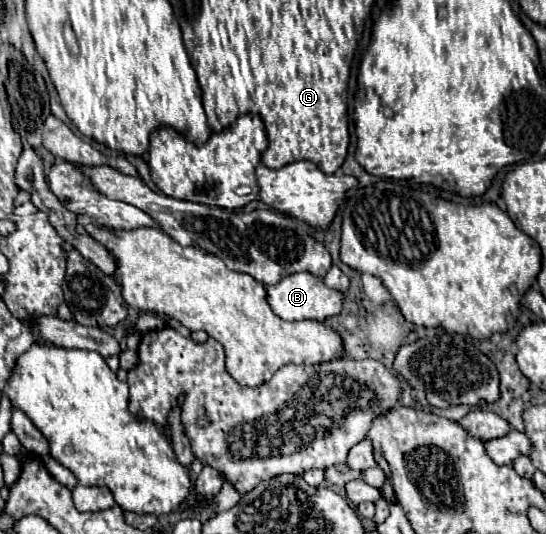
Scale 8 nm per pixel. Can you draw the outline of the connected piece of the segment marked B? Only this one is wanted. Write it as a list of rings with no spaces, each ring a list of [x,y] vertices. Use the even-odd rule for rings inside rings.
[[[294,273],[284,277],[278,285],[268,287],[268,301],[272,305],[272,311],[284,319],[284,321],[302,321],[302,319],[316,319],[324,321],[336,313],[340,313],[344,305],[344,295],[328,285],[312,273]]]

